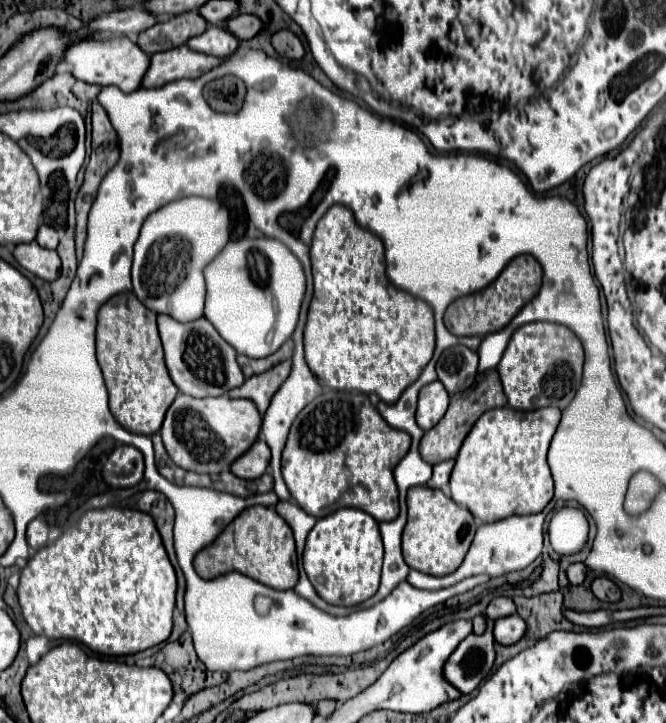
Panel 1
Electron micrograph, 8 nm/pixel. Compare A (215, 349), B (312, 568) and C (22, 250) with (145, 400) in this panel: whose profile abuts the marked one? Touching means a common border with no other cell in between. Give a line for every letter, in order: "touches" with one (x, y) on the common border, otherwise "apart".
A: touches (163, 356)
B: apart
C: apart

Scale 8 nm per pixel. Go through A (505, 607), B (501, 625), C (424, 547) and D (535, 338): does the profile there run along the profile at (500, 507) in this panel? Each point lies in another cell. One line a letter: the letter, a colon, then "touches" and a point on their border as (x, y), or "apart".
A: apart
B: apart
C: touches (462, 507)
D: touches (534, 409)

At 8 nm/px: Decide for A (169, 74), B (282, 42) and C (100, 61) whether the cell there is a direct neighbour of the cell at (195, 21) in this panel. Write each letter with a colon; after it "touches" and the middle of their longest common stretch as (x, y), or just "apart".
A: touches (168, 49)
B: apart
C: touches (141, 49)

